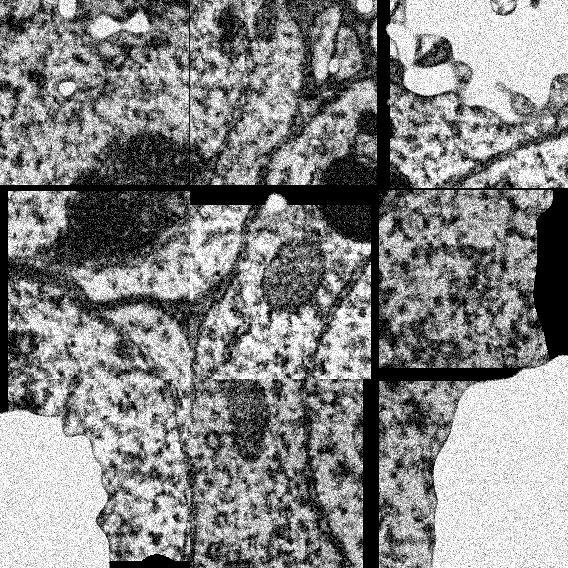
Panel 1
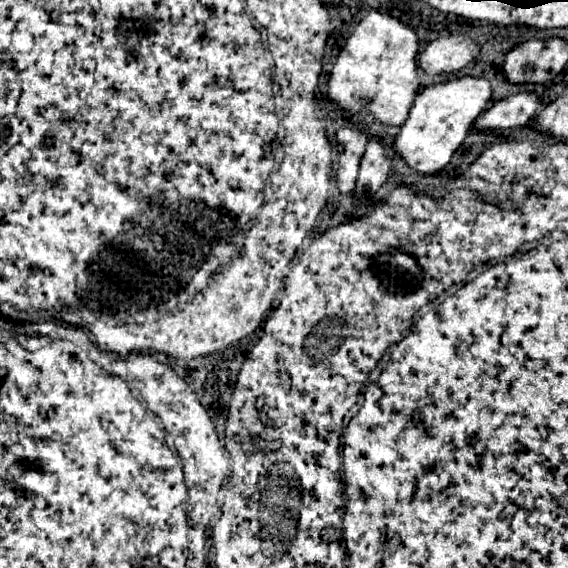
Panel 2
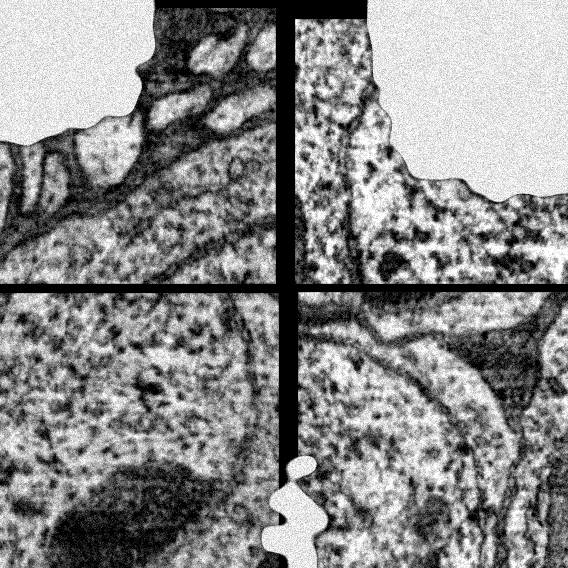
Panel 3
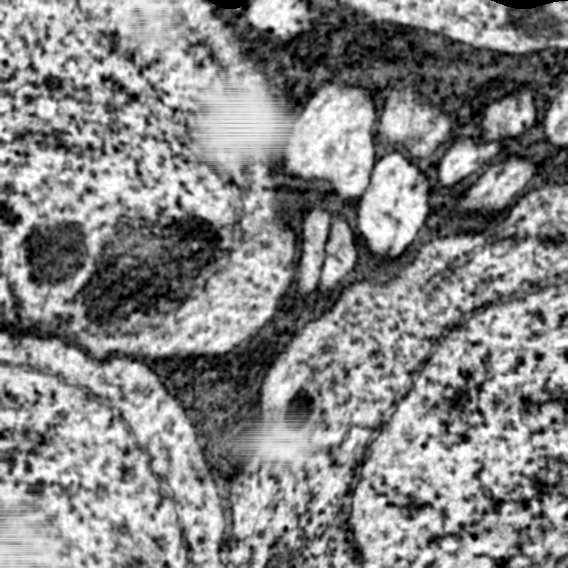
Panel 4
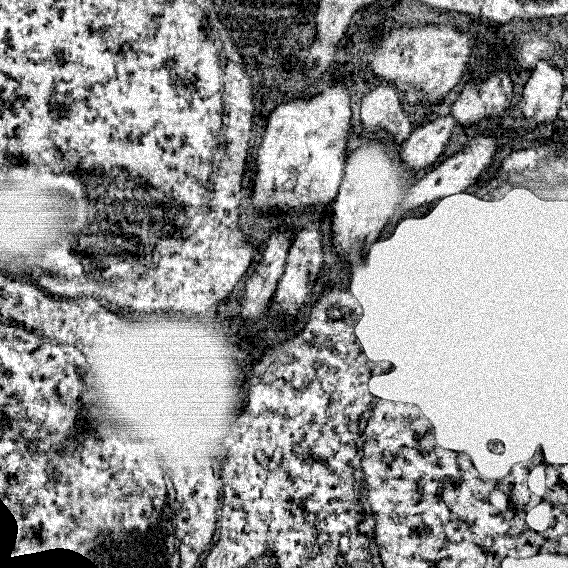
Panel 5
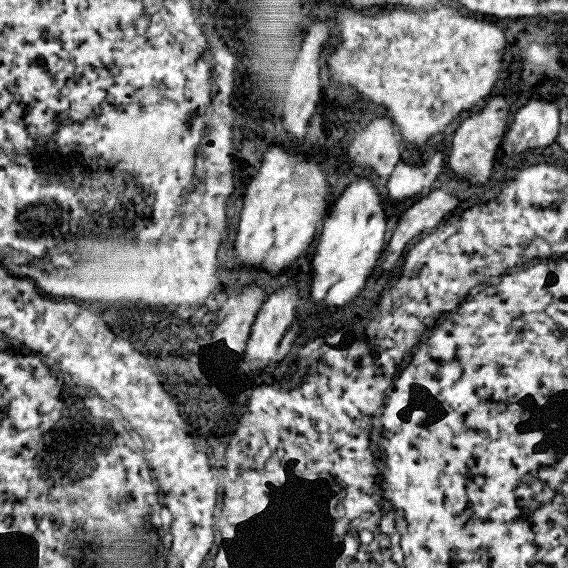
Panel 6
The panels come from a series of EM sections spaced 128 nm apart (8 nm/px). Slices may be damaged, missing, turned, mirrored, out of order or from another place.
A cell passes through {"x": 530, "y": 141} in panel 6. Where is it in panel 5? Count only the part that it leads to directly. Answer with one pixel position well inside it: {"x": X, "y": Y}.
{"x": 541, "y": 98}

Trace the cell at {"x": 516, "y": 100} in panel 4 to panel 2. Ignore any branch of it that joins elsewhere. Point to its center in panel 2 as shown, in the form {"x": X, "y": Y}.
{"x": 535, "y": 61}

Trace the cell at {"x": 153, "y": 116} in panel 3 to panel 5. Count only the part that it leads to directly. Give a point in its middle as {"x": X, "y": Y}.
{"x": 426, "y": 144}

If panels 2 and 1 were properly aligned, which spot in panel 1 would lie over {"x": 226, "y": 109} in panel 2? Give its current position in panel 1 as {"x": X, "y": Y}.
{"x": 184, "y": 36}

